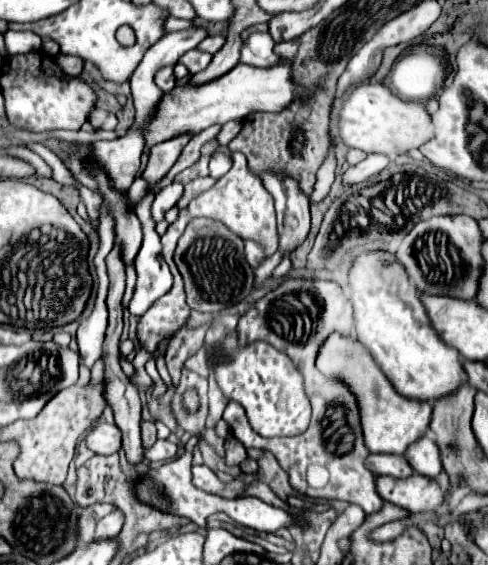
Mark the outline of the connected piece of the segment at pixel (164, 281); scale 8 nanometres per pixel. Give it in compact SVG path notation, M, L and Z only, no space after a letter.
M152 192L146 194L146 200L138 204L138 218L144 226L144 242L142 248L134 260L136 264L136 290L130 300L130 314L142 316L160 296L164 296L172 288L172 274L168 270L168 264L162 260L162 246L160 236L154 230L154 222L150 218L150 204L154 196Z

